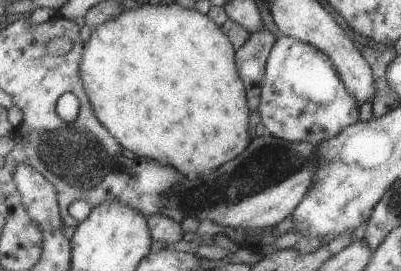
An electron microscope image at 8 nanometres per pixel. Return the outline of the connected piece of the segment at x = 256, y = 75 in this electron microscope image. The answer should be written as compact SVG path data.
M266 26L249 34L248 40L236 52L236 63L240 69L242 84L245 84L248 108L252 112L259 108L261 86L269 52L274 46L277 35Z

